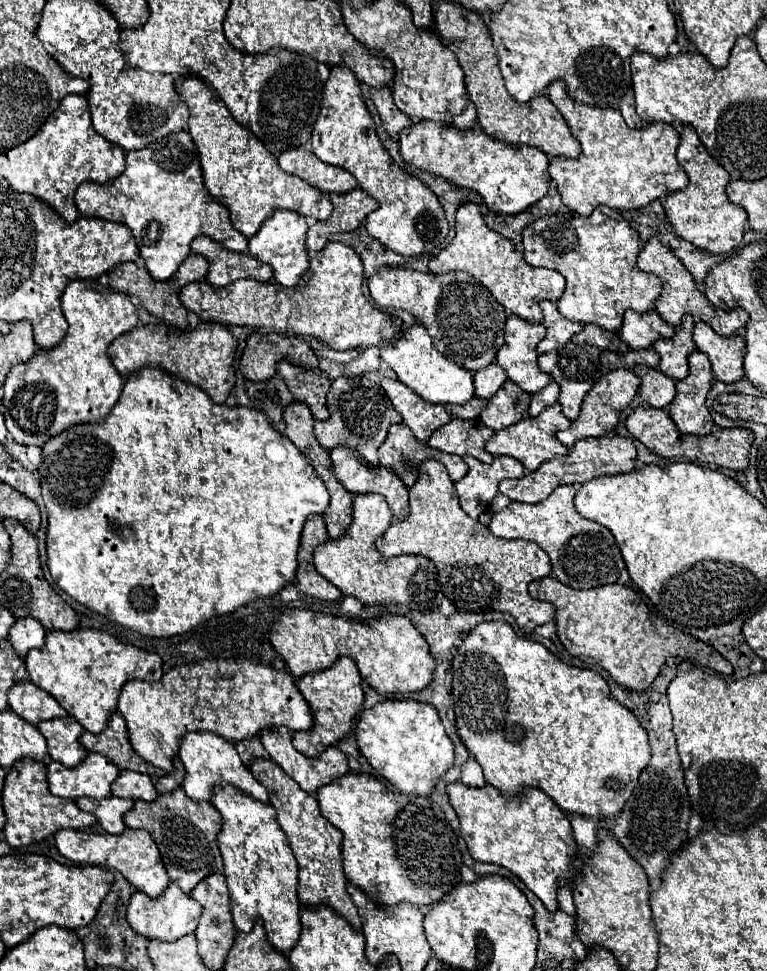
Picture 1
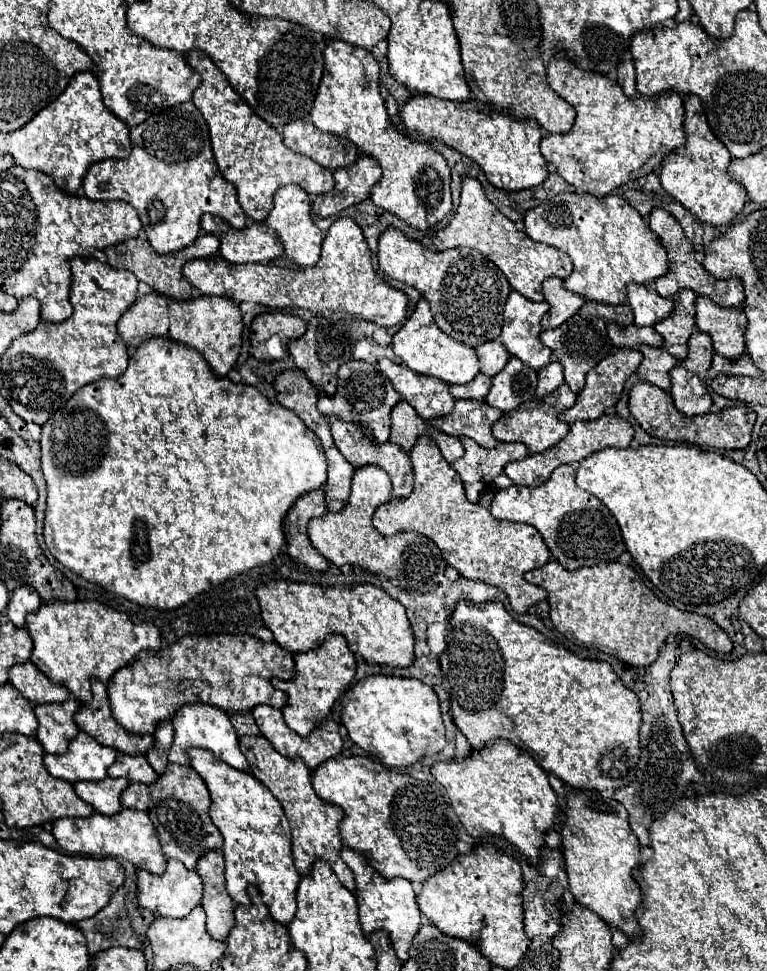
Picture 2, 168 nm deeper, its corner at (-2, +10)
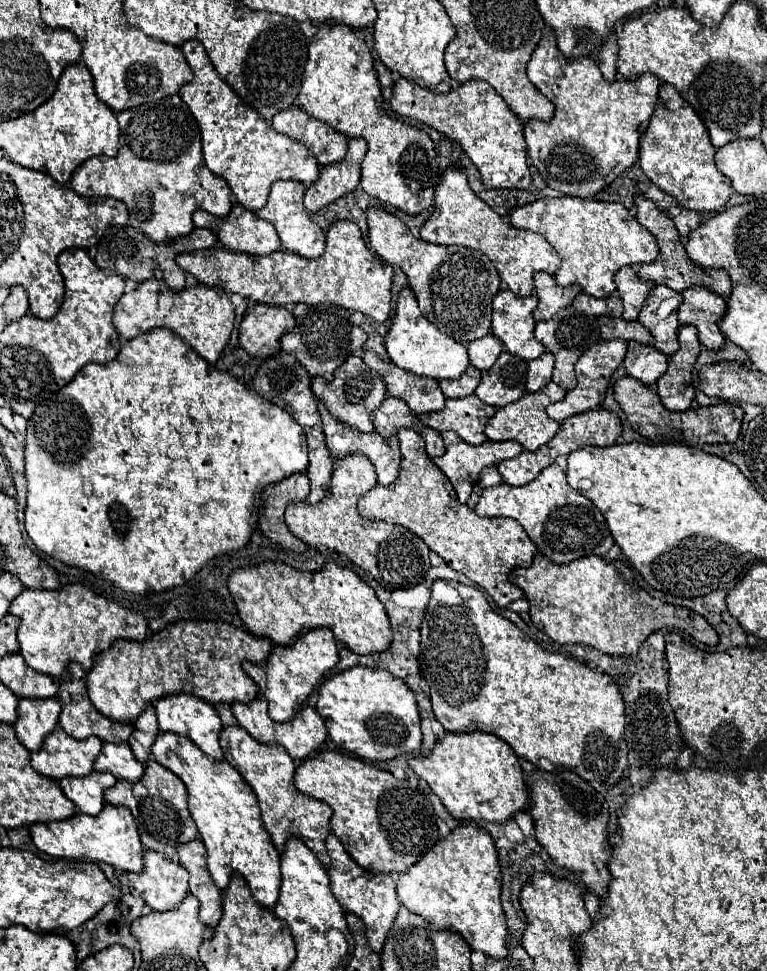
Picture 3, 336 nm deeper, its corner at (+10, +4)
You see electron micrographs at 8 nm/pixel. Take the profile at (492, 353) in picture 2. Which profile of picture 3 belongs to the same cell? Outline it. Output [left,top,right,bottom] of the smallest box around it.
[468,334,502,372]

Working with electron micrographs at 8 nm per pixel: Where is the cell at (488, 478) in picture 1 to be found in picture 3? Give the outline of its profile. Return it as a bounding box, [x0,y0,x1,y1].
[432,432,524,504]

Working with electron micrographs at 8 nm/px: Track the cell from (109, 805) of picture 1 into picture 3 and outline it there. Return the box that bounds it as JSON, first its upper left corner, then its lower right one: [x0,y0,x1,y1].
[60,772,116,816]

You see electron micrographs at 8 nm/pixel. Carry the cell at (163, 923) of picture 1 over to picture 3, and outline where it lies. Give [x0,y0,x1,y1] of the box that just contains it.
[118,852,190,912]

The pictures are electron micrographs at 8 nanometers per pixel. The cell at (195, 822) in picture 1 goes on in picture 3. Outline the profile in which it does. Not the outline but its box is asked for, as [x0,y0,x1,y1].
[104,760,200,860]

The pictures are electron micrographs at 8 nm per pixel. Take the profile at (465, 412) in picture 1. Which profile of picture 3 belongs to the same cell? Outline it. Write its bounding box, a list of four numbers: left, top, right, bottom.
[440,366,480,398]

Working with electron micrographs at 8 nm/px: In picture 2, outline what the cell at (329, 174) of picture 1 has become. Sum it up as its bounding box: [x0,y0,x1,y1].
[282,120,358,170]

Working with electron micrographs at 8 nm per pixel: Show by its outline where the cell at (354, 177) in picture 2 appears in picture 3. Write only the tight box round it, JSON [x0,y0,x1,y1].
[304,138,366,214]

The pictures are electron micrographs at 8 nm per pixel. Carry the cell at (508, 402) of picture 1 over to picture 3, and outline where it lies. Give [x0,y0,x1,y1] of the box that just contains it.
[476,352,526,408]

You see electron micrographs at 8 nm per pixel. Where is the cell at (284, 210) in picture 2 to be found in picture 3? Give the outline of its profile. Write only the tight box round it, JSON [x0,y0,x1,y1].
[256,180,324,260]

